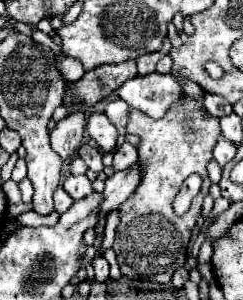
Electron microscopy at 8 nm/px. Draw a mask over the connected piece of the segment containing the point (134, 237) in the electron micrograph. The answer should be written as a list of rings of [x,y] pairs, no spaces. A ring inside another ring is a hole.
[[[184,94],[174,106],[168,108],[166,116],[154,120],[144,112],[130,110],[128,134],[138,136],[138,164],[140,164],[140,184],[134,190],[130,200],[120,206],[120,226],[116,232],[114,250],[118,254],[118,264],[124,276],[142,278],[158,284],[170,284],[174,270],[178,270],[186,262],[186,246],[200,216],[200,208],[204,198],[208,196],[210,178],[206,172],[208,162],[212,160],[212,148],[220,136],[220,120],[208,116],[204,108],[204,100],[194,100]],[[188,118],[194,124],[194,132],[186,132],[182,128],[182,120]],[[190,174],[202,176],[202,190],[192,202],[190,210],[184,216],[178,216],[172,208],[176,194],[182,188],[182,182]]]

